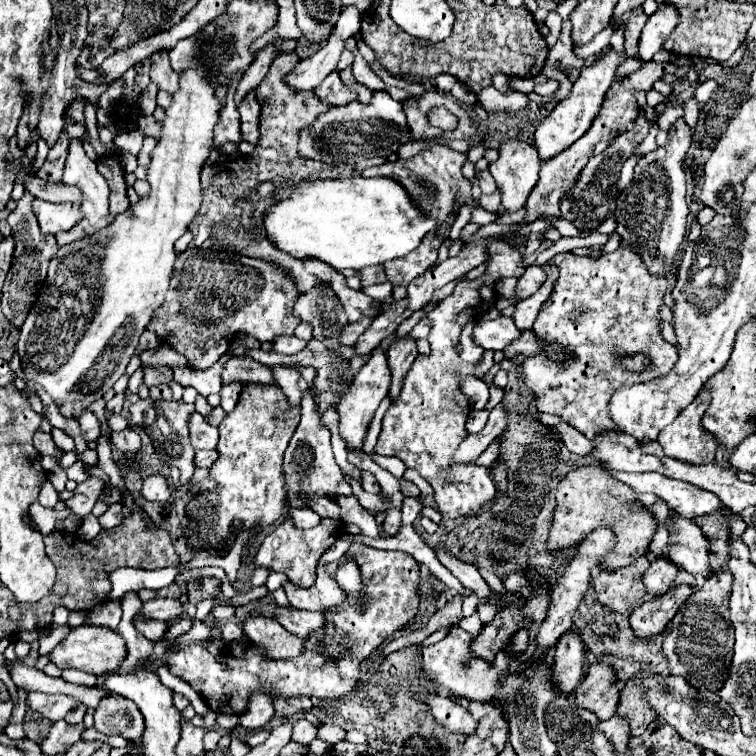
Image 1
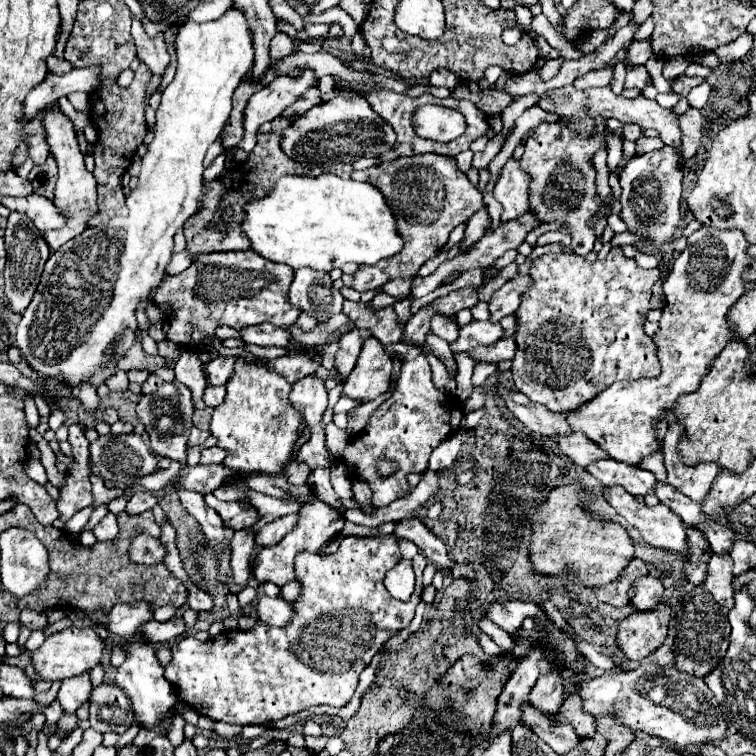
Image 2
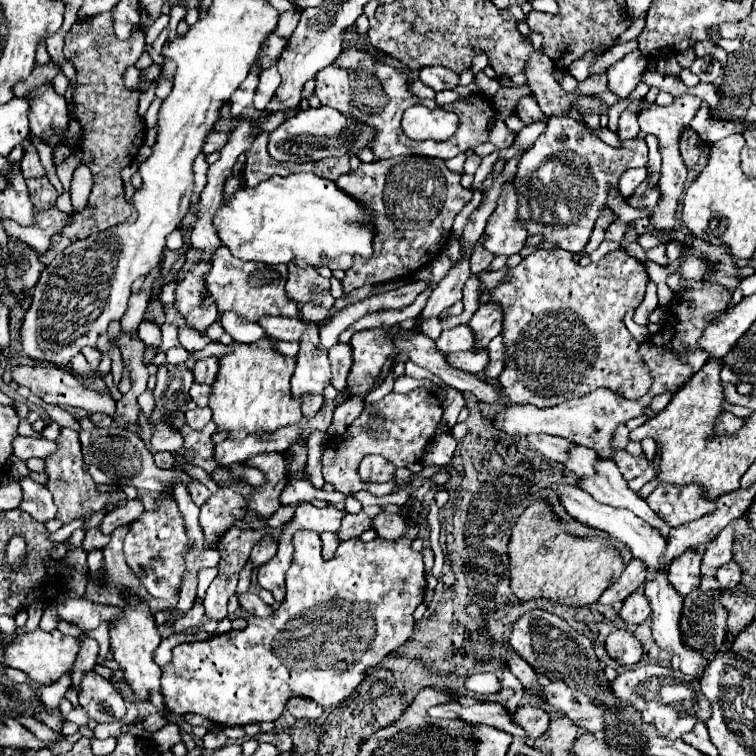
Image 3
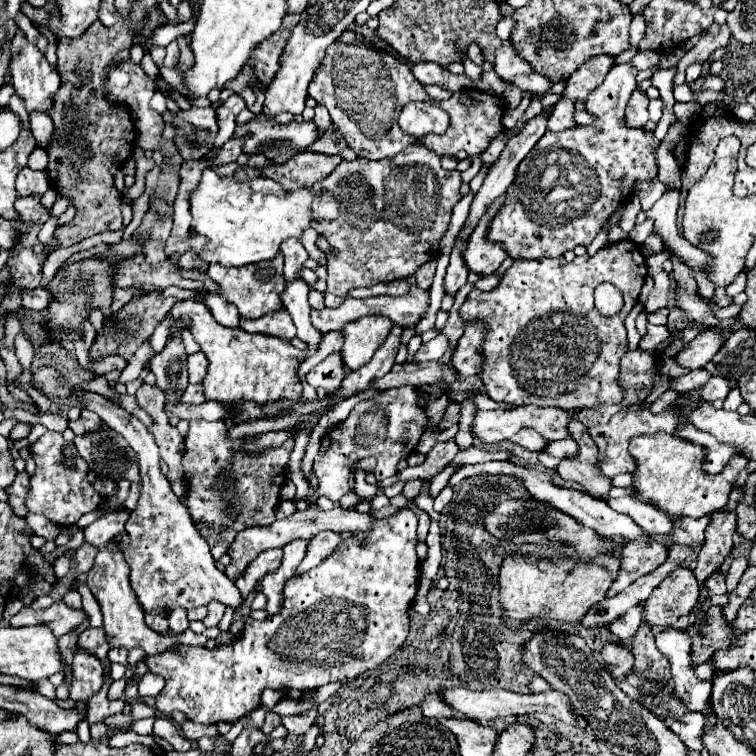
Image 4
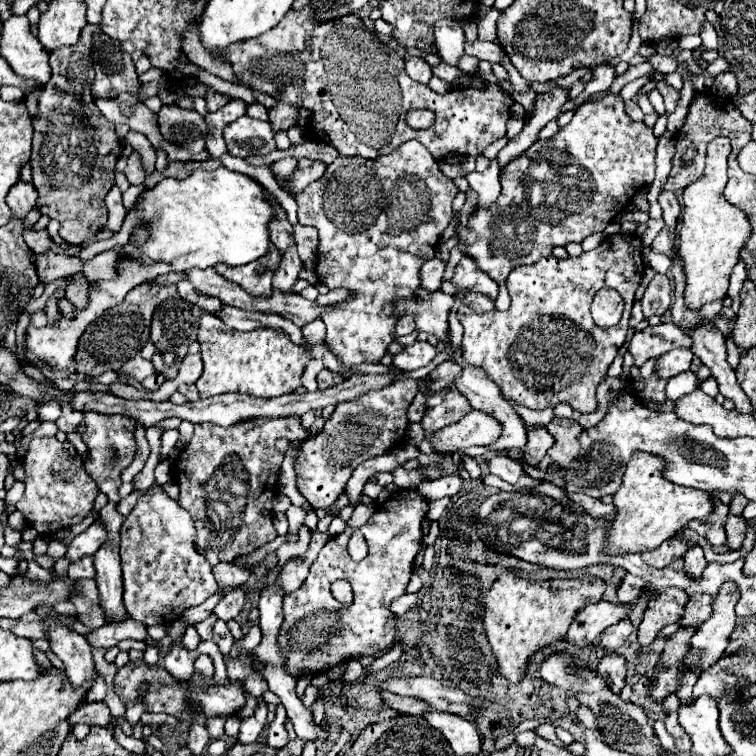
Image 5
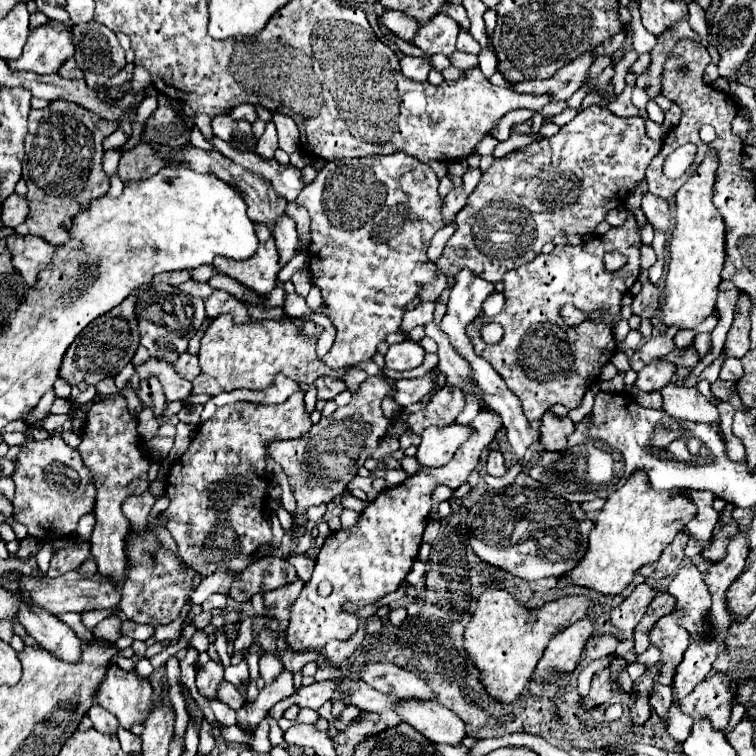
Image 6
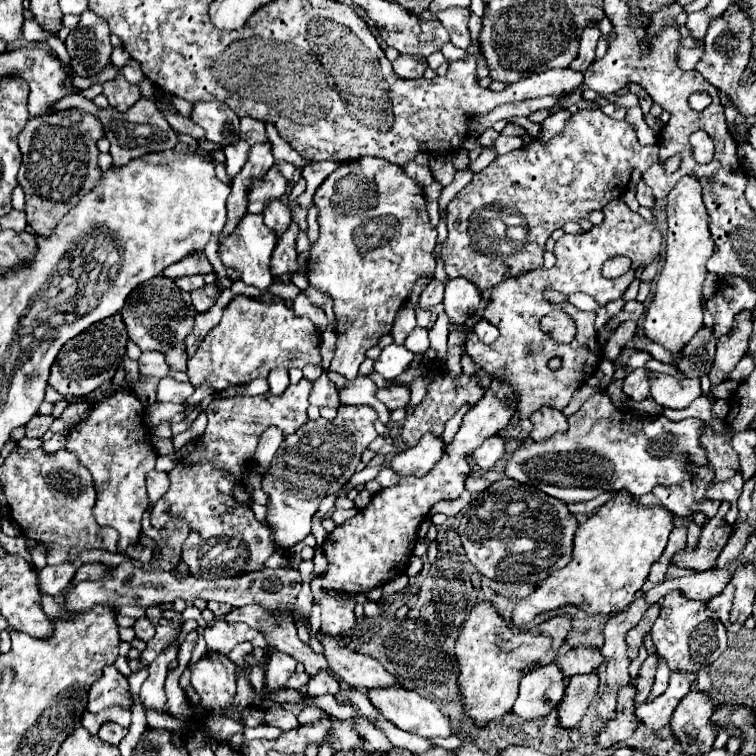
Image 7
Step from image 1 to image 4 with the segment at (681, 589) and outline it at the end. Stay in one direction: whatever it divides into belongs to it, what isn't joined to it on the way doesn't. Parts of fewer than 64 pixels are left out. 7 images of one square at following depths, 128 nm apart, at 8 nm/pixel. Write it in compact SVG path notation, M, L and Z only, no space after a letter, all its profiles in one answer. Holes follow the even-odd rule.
M608 642L602 648L602 660L608 668L608 672L616 678L616 680L624 680L628 676L628 672L632 670L634 664L634 656L628 652L626 646L618 644L618 642Z

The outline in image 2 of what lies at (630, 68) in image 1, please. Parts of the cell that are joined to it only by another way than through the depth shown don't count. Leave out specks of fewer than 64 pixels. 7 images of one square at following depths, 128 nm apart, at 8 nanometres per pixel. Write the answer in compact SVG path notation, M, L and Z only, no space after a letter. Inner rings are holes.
M602 68L602 70L590 70L588 74L580 76L574 80L574 86L584 90L588 86L608 86L612 78L612 68Z

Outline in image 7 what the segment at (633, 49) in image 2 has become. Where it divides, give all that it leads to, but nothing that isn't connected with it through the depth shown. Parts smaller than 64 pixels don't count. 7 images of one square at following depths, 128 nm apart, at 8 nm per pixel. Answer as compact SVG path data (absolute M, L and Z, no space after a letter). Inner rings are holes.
M578 110L572 114L562 132L558 132L546 144L532 142L528 148L512 150L504 156L498 156L482 172L474 174L472 182L462 188L456 198L448 204L448 238L442 246L442 260L446 274L450 278L466 278L480 292L494 288L496 284L522 276L530 270L542 266L544 244L550 234L562 224L580 218L588 218L588 212L602 210L610 200L620 198L630 180L632 168L648 170L658 162L658 146L640 146L636 130L624 120L610 120L602 110ZM510 214L522 218L510 218Z

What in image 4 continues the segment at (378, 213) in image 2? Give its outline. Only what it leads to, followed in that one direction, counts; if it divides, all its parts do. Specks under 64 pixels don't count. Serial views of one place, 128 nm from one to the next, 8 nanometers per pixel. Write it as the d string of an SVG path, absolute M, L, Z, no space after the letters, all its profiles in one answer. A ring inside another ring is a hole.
M204 170L198 188L190 194L190 234L188 238L176 238L170 236L166 240L164 252L166 256L184 254L188 250L194 250L204 262L208 264L220 264L220 266L246 266L250 262L260 260L272 260L276 252L280 250L280 242L296 236L302 236L302 230L310 226L310 204L314 200L314 194L310 188L300 188L294 192L286 192L278 182L272 178L260 176L252 180L238 180L236 176L218 176L214 170Z

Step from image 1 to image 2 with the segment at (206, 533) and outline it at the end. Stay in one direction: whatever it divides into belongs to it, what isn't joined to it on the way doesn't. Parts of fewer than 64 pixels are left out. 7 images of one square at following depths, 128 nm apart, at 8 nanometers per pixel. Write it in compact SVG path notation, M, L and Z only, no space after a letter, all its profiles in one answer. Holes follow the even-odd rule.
M242 356L236 358L234 372L226 382L224 404L214 408L210 422L210 432L218 438L218 446L230 452L224 464L240 468L240 472L282 474L284 464L290 460L292 446L304 428L304 418L288 400L290 390L286 378L268 370L268 360L258 358L256 362L246 362Z

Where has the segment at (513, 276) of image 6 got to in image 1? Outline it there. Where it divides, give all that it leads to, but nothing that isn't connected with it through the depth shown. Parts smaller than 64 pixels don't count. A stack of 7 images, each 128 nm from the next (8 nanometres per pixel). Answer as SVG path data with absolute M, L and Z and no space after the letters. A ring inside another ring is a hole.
M620 246L610 254L602 254L598 260L590 260L588 256L574 256L574 254L556 254L550 264L556 264L560 274L554 282L554 290L550 298L542 304L538 318L532 326L542 352L526 358L520 368L520 380L526 388L534 394L536 406L540 412L556 414L566 420L570 426L580 430L586 438L592 440L596 432L612 430L608 424L608 396L620 386L631 386L664 376L676 364L676 348L668 344L658 330L658 310L664 304L664 294L668 290L666 278L654 278L646 264L640 260L636 252L630 248ZM540 354L544 358L556 360L560 366L540 366ZM646 354L650 360L650 368L644 372L630 372L614 362L614 355Z

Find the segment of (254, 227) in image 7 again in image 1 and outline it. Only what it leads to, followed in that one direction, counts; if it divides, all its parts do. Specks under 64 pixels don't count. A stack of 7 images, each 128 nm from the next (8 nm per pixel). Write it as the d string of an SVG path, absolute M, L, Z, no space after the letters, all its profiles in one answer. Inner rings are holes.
M188 248L176 258L164 304L154 312L148 330L156 332L164 344L186 356L194 368L206 370L228 350L238 330L258 336L260 342L292 334L300 324L300 318L292 312L296 292L294 278L278 264Z

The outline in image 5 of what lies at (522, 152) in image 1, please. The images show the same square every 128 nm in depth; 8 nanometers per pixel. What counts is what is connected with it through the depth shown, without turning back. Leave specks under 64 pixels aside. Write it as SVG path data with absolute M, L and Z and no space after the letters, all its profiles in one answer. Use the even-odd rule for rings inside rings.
M496 158L490 162L490 166L484 172L468 172L464 174L464 178L468 180L470 188L478 192L478 198L480 198L478 206L490 206L500 196L500 166ZM464 256L458 262L452 282L456 284L458 292L462 292L462 290L478 292L478 294L486 294L490 300L496 300L496 296L498 296L498 284L494 280L488 280L488 276L484 276L476 268L476 264L472 264L472 260L468 260L468 256Z

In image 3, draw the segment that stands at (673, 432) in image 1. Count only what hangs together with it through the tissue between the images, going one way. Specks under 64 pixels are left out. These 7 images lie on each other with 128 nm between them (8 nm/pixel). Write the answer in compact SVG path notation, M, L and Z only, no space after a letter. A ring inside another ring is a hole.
M660 484L646 502L672 528L698 520L714 510L714 506L700 496L700 488L696 488L696 484L688 488L668 488Z

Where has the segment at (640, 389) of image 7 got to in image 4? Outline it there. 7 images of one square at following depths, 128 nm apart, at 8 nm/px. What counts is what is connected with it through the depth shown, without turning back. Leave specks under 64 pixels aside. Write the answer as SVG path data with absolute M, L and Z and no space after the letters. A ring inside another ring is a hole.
M702 332L698 334L692 342L688 342L676 356L674 360L684 366L684 368L702 368L710 358L720 350L724 340L730 336L730 332Z

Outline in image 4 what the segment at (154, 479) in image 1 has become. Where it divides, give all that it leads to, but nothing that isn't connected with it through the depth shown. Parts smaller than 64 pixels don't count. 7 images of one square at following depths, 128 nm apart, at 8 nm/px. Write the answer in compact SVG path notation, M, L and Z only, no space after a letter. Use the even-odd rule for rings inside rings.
M128 510L104 514L96 522L92 522L88 528L84 528L84 542L96 548L104 548L110 540L114 540L118 534L124 532L126 520L128 520Z

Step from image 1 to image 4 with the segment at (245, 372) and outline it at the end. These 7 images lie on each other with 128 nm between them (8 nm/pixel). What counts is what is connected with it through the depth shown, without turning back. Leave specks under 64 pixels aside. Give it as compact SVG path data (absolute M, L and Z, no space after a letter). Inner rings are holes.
M196 352L192 356L188 356L188 382L190 384L200 384L200 380L204 380L204 372L208 370L208 360L202 352Z

